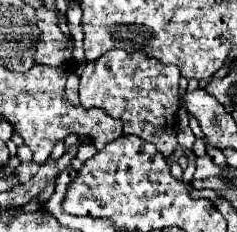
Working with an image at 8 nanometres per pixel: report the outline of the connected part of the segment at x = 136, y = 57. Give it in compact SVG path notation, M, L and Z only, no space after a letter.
M110 50L86 64L80 72L80 104L84 108L98 106L112 118L124 122L124 134L136 134L152 142L166 158L176 148L176 112L178 112L178 80L176 66L160 66L146 54Z

